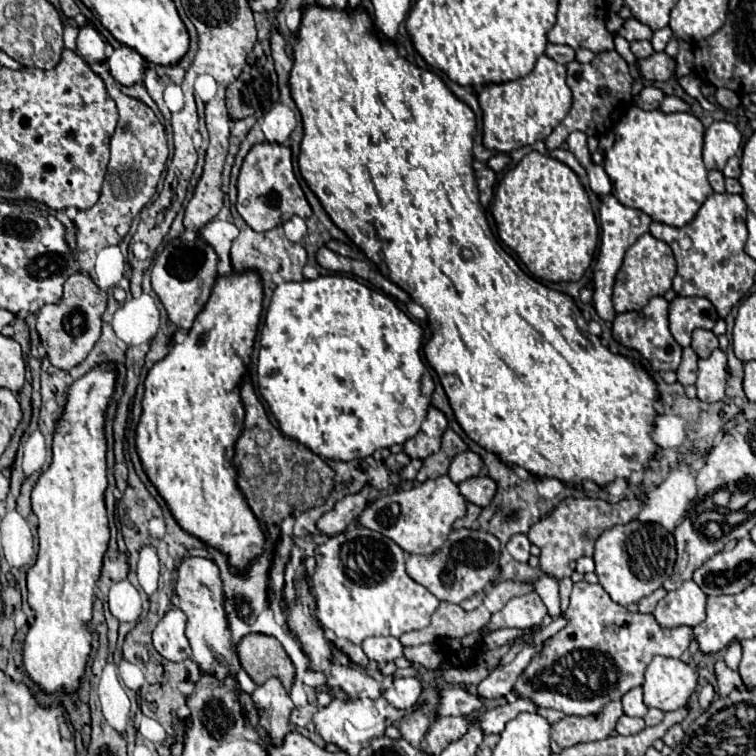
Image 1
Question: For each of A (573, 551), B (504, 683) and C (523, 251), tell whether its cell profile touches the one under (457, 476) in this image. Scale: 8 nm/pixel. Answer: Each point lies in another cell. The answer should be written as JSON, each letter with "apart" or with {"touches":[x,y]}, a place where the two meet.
{"A":"apart","B":"apart","C":"apart"}

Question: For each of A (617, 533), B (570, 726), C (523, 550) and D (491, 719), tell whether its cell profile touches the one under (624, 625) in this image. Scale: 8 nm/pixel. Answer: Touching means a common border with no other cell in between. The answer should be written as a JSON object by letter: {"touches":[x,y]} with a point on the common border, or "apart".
{"A":{"touches":[610,596]},"B":{"touches":[593,714]},"C":"apart","D":{"touches":[528,700]}}

